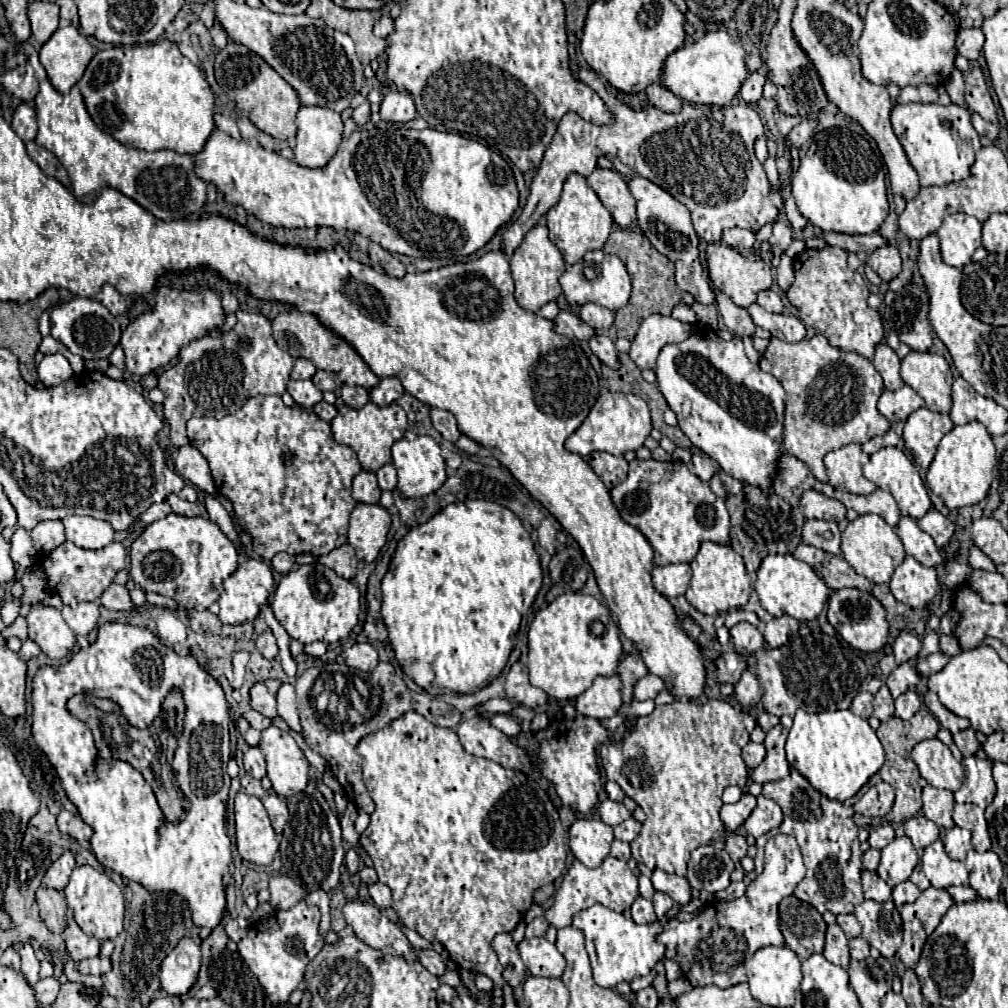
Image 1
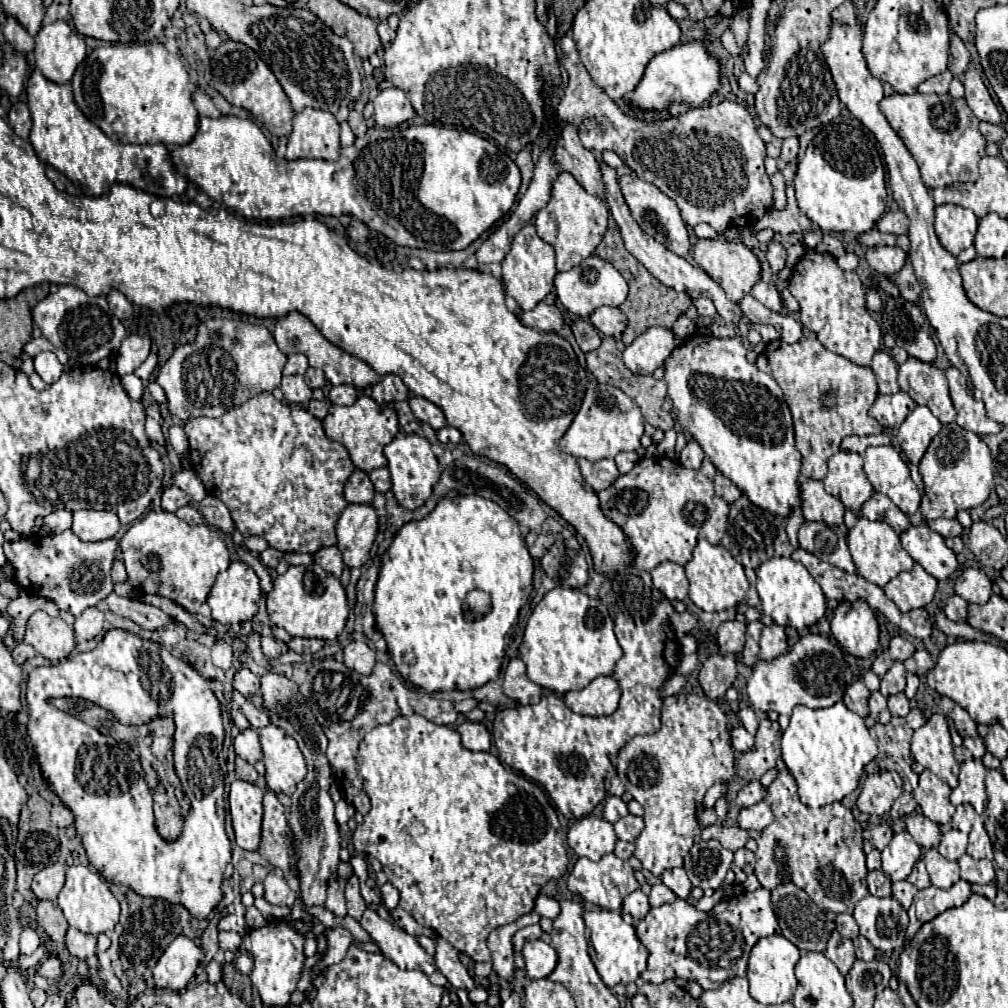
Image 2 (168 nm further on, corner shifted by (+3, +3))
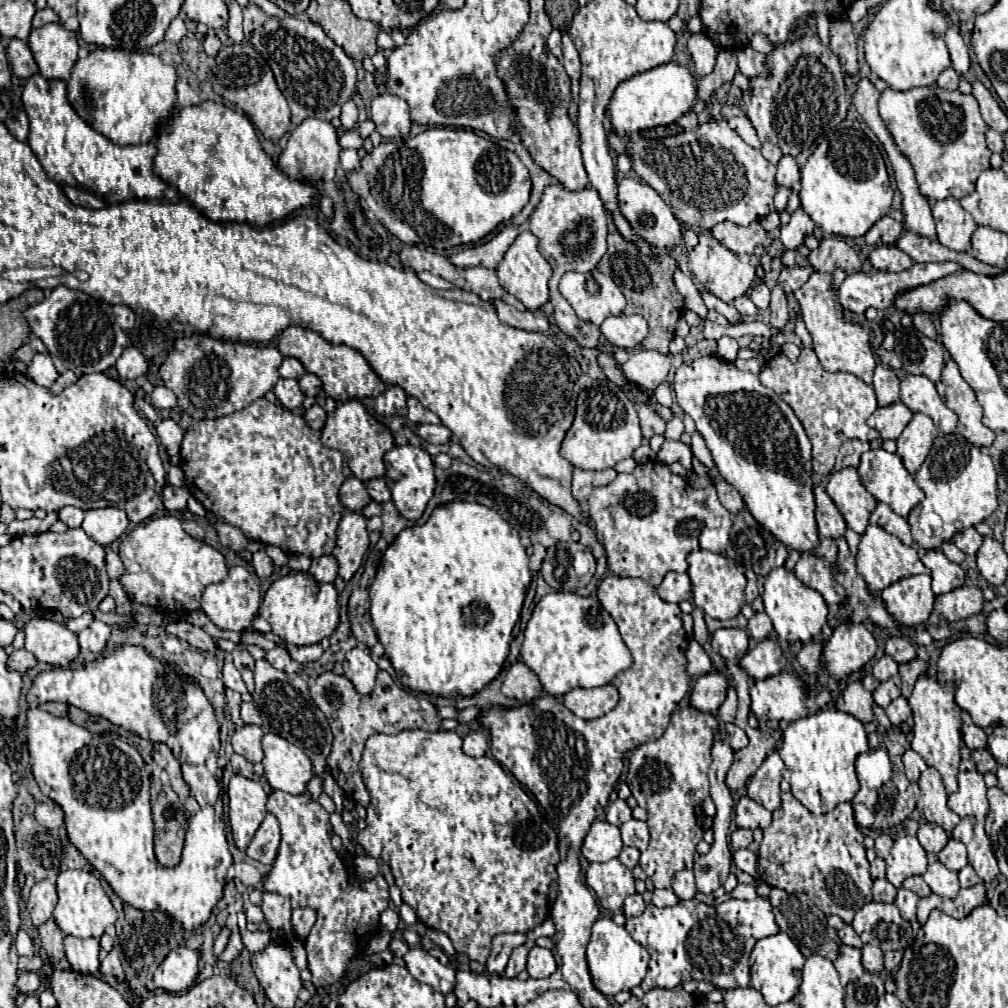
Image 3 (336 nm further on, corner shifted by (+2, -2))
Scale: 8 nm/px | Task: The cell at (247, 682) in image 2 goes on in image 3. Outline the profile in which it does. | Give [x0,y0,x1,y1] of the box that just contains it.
[223,659,247,693]

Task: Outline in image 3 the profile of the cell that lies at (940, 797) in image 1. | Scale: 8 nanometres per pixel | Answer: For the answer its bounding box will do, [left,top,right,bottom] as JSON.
[917,767,961,833]

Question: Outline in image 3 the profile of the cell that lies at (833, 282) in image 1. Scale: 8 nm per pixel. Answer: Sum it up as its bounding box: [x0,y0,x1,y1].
[795,273,875,383]

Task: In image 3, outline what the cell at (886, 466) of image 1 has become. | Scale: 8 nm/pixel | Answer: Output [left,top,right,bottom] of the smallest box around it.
[859,449,923,517]

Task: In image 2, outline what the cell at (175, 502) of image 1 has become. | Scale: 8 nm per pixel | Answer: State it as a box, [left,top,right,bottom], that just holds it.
[176,506,204,526]

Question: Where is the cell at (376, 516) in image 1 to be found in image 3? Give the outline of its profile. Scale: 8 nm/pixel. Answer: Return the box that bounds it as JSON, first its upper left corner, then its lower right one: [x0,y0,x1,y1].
[333,511,369,581]

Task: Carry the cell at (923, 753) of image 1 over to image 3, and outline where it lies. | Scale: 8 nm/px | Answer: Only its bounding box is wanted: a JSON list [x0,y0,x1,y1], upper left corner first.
[909,675,961,793]

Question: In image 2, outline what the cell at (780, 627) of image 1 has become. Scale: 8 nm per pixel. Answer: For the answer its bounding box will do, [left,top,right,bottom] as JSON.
[758,624,788,660]

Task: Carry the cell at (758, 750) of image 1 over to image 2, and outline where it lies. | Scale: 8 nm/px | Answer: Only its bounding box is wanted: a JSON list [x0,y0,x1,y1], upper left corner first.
[732,726,754,752]

